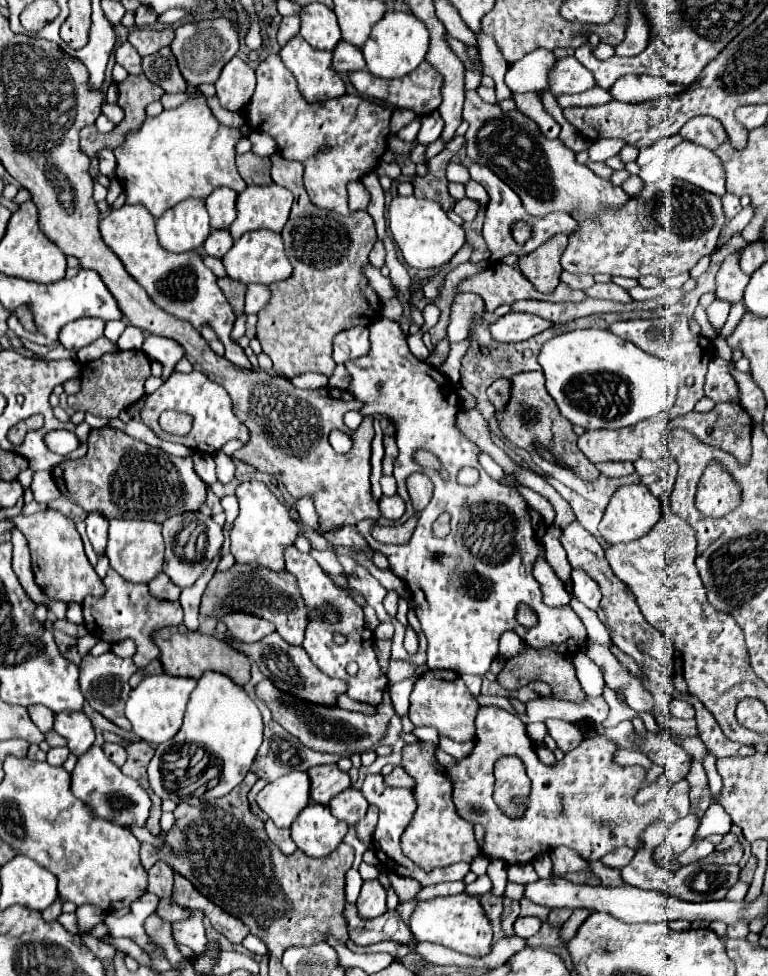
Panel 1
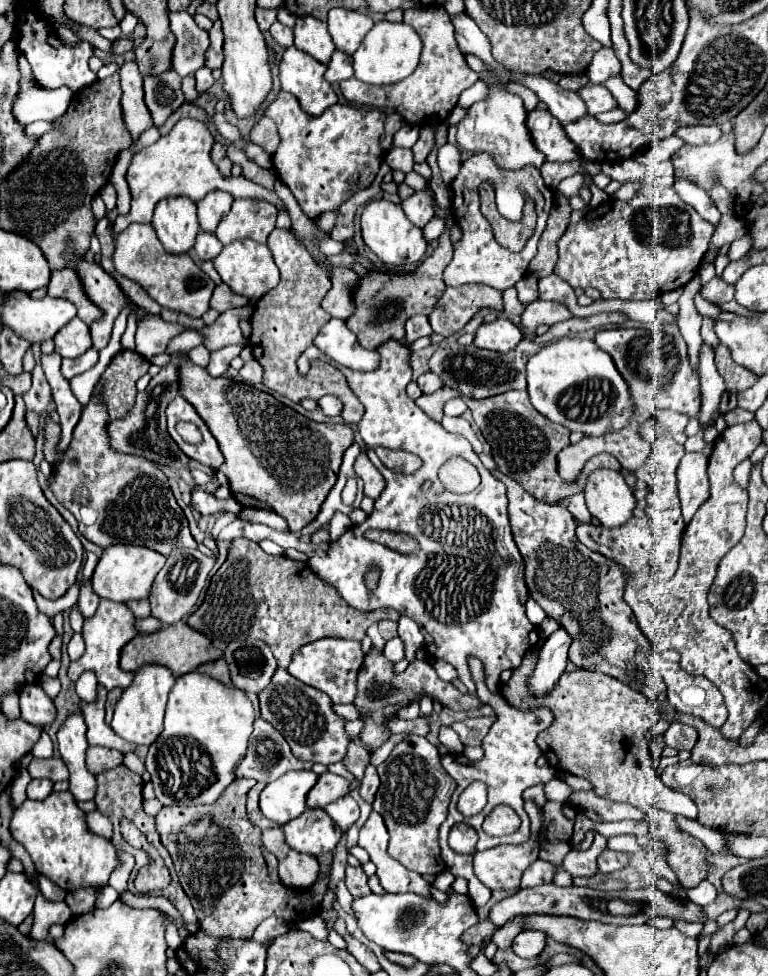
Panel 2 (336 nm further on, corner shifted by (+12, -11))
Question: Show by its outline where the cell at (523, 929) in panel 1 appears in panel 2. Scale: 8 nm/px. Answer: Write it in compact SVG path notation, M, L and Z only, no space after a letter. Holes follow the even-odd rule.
M524 930L514 938L512 950L522 958L532 958L532 956L538 956L544 950L544 940L546 940L544 932Z

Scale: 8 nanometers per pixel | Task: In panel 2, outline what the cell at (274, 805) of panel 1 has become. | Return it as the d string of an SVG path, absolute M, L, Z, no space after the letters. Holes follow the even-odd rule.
M296 770L266 784L260 794L262 814L280 828L298 818L306 810L306 794L316 784L316 778L312 770Z

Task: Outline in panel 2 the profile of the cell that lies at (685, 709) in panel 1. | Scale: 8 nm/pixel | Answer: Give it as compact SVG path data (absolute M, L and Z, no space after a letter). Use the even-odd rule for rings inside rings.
M672 722L670 728L664 732L664 742L676 750L692 750L696 740L698 732L682 722Z

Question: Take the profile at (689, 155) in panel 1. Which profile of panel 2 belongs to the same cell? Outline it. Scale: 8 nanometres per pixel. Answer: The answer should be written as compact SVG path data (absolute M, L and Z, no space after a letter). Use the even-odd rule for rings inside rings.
M676 178L674 184L672 184L674 192L686 200L700 216L704 216L704 220L712 222L712 224L718 224L720 220L720 212L716 208L716 204L712 202L712 198L708 196L708 192L704 192L698 184L694 184L692 180L688 178Z

